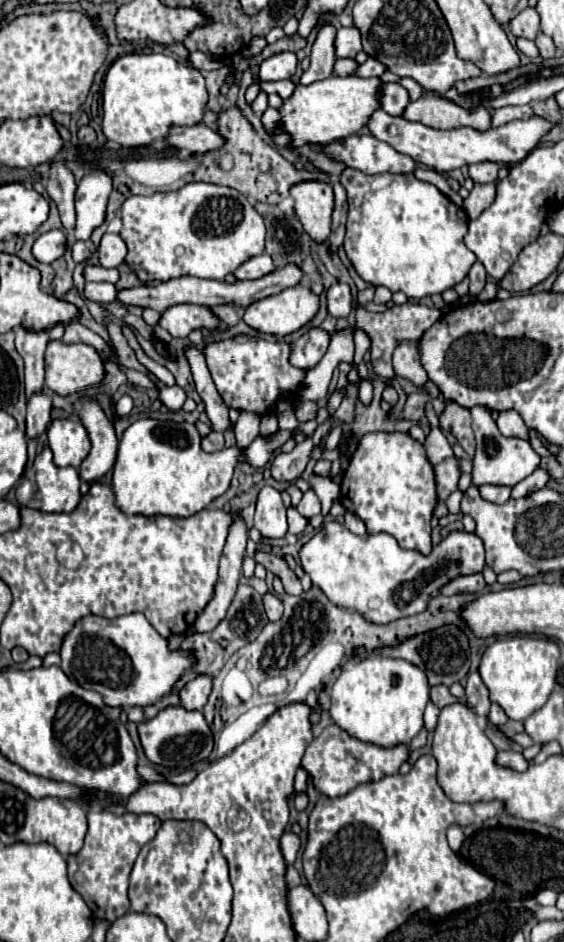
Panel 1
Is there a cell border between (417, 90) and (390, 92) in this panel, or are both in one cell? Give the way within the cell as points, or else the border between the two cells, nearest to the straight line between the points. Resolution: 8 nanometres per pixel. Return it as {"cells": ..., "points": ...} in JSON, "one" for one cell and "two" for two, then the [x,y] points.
{"cells":"two","points":[[399,83],[401,83],[401,85],[403,85],[403,87],[407,89],[410,96],[410,101]]}

